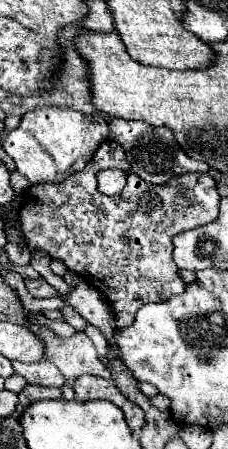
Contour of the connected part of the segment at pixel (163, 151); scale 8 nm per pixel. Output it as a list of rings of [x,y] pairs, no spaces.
[[[113,118],[109,122],[109,138],[119,142],[127,154],[127,160],[131,164],[131,172],[141,176],[143,180],[151,184],[163,184],[169,182],[175,176],[187,174],[187,172],[207,172],[209,166],[205,162],[195,162],[191,160],[181,146],[175,142],[173,134],[167,128],[149,128],[143,122],[131,122],[131,120],[121,120]]]

